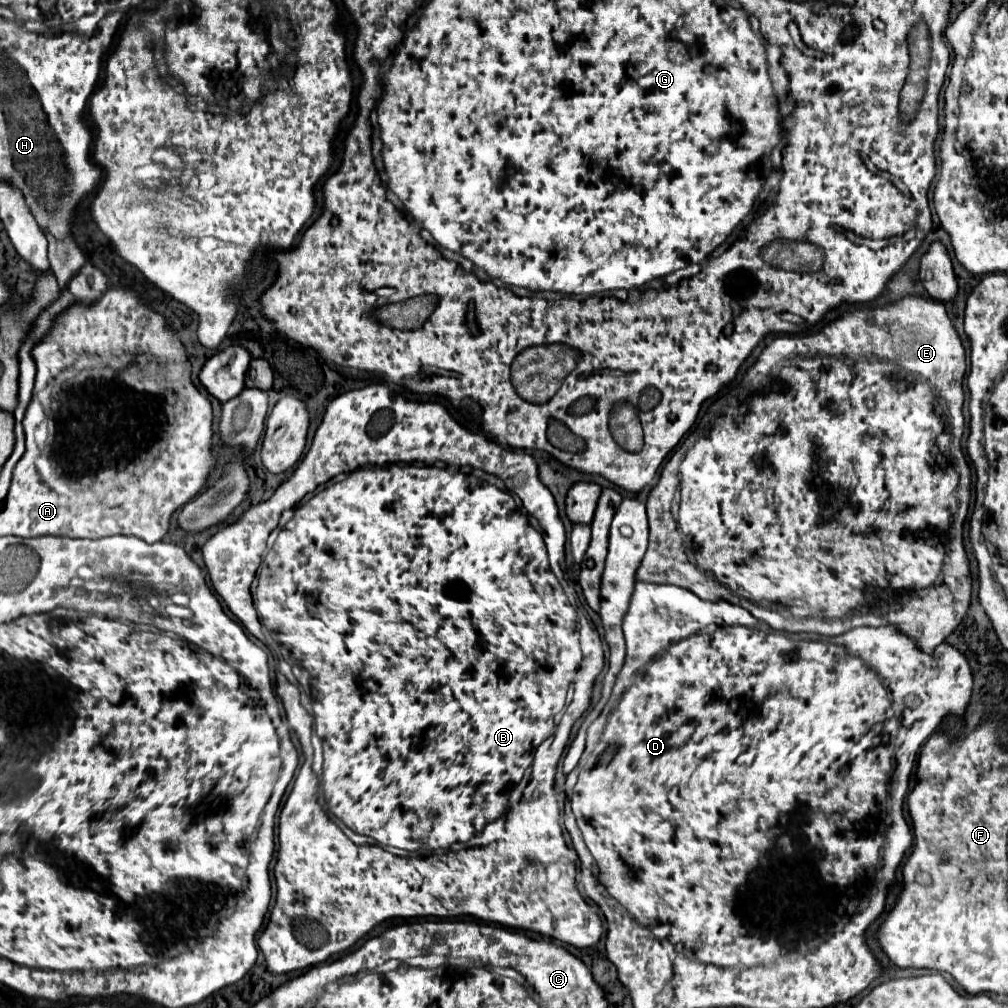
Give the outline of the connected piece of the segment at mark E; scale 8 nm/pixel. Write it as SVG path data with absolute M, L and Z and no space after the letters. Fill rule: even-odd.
M904 297L904 299L900 299L900 301L896 301L896 303L890 303L888 307L882 307L882 309L874 309L874 311L864 311L864 309L860 309L860 311L852 311L852 313L846 313L846 315L842 315L840 319L836 319L836 321L832 321L832 323L828 323L828 325L824 325L824 329L822 331L818 331L818 333L814 333L814 335L808 335L808 337L794 337L794 335L780 335L780 337L776 337L774 341L770 341L768 343L768 347L760 353L760 357L758 357L758 361L756 361L756 365L746 373L746 381L742 381L740 385L736 385L736 387L732 387L726 395L722 395L722 397L718 397L714 403L712 403L712 407L708 409L708 413L706 413L706 417L700 421L700 437L698 437L698 441L696 441L696 445L685 453L684 447L680 447L678 450L674 452L674 455L668 459L668 463L664 465L664 469L662 469L662 475L660 475L660 481L656 483L656 487L650 491L650 495L648 495L648 501L646 501L646 515L648 515L648 527L650 527L650 545L648 545L648 551L646 551L646 555L644 555L644 559L642 559L642 563L640 563L640 567L638 567L638 571L636 571L636 579L638 581L648 581L648 583L670 583L670 585L678 585L678 587L684 587L684 589L688 589L688 591L692 591L692 593L696 593L698 597L702 597L702 599L726 599L726 601L730 601L730 603L734 603L734 605L740 605L740 607L744 607L744 609L748 609L756 619L760 619L760 621L764 621L764 623L768 623L770 627L774 627L774 629L782 629L782 631L790 631L790 633L798 633L798 631L810 631L810 633L820 633L820 635L828 635L828 637L832 637L832 635L840 635L840 633L844 633L844 631L848 631L850 627L858 627L858 625L874 625L874 627L878 627L878 625L898 625L898 627L902 627L902 631L906 631L910 637L914 637L914 639L918 639L918 645L922 645L922 649L924 651L934 651L934 647L936 645L940 645L956 627L958 627L958 623L962 621L962 617L966 615L966 611L968 611L968 607L970 607L970 583L972 583L972 579L970 579L970 569L968 569L968 561L966 561L966 551L964 551L964 545L962 545L962 525L964 525L964 519L966 519L966 511L968 511L968 501L970 501L970 469L968 469L968 463L966 463L966 459L964 459L964 455L962 455L962 451L960 451L960 437L962 437L962 431L964 431L964 417L962 417L962 403L964 403L964 389L962 389L962 381L964 381L964 373L966 373L966 351L964 351L964 345L962 345L962 341L960 341L960 337L958 337L958 333L956 333L956 329L954 329L954 325L950 323L950 319L948 319L948 315L946 315L946 309L944 309L944 305L942 303L938 303L938 301L926 301L926 299L922 299L922 297ZM830 355L846 355L846 357L858 357L858 359L830 359ZM882 361L894 361L894 363L898 363L900 367L906 367L906 371L910 371L910 373L914 373L914 375L918 375L918 377L922 377L922 379L926 379L934 389L936 389L936 393L938 393L938 397L942 397L944 401L946 401L946 407L948 407L948 415L950 415L950 427L952 427L952 433L948 433L948 429L946 429L946 425L944 425L944 421L934 413L934 391L932 391L932 387L928 385L928 383L922 383L922 379L914 379L910 373L906 373L904 369L900 369L898 365L894 365L894 363L882 363ZM726 407L732 407L732 427L726 427ZM948 445L950 445L950 451L952 451L952 457L954 457L954 467L958 467L958 473L954 471L954 467L950 467L948 465L948 461L946 461L946 457L944 455L935 455L935 449L938 447L938 451L944 451L944 449L948 449ZM680 471L682 471L682 497L680 497L680 529L684 531L684 535L686 535L686 539L690 541L688 543L688 549L690 549L690 561L688 561L688 557L686 557L686 553L684 553L684 549L682 549L682 539L680 539L680 533L678 533L678 525L676 525L676 521L674 521L674 517L672 517L672 503L676 495L676 491L678 489L678 483L680 483ZM750 601L756 601L756 603L760 603L760 605L764 605L764 601L766 601L766 605L784 605L784 607L788 607L790 611L774 611L774 609L764 609L764 607L758 607L758 605L754 605L754 603L750 603Z

